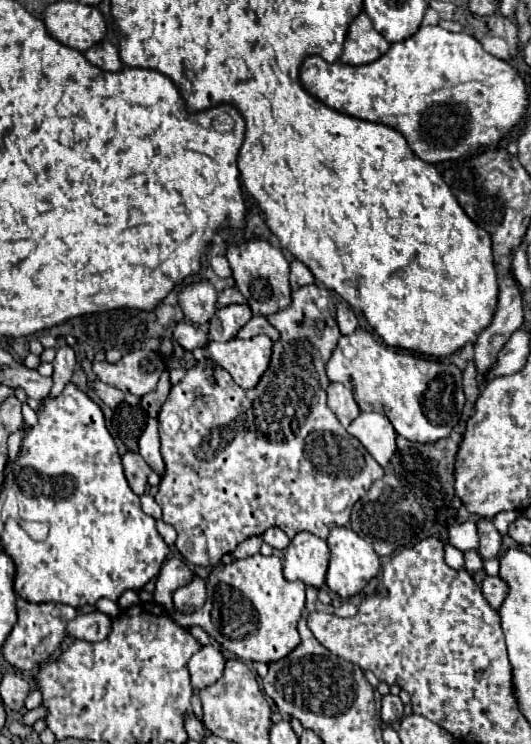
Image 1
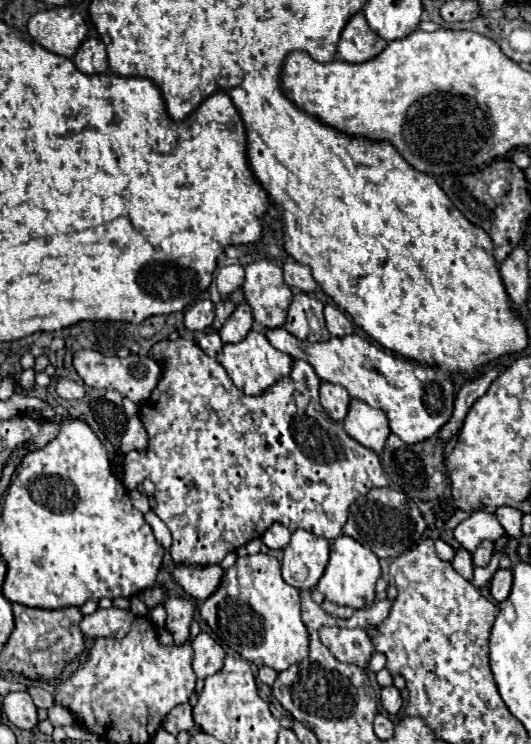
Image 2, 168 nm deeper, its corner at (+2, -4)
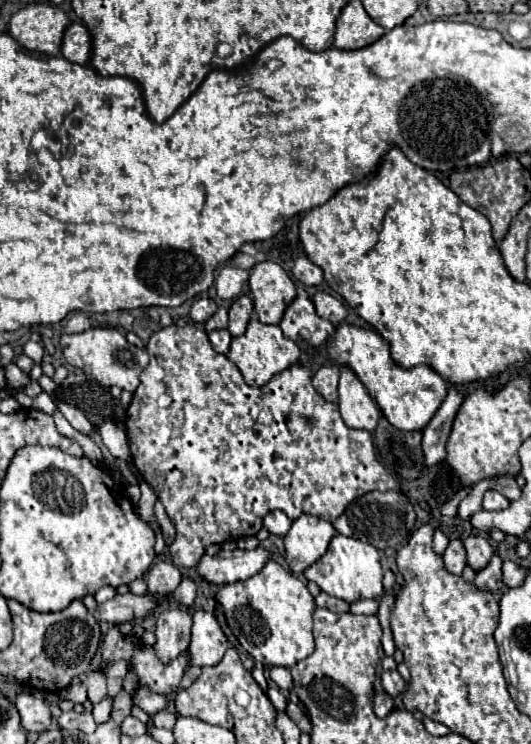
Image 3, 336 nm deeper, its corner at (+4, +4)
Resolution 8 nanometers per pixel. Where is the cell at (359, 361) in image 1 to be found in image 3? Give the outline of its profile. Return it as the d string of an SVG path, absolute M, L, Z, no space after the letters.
M342 323L336 329L334 337L328 339L326 353L328 359L334 361L338 367L348 367L356 373L356 377L368 389L370 397L382 409L384 417L400 431L424 429L446 397L448 383L432 367L428 365L416 365L410 369L400 367L390 355L390 345L374 329Z

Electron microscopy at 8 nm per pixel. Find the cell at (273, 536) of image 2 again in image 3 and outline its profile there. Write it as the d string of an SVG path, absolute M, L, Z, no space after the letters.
M270 511L266 517L264 517L264 527L272 533L272 535L286 535L288 529L290 529L292 521L286 517L286 513L282 511Z

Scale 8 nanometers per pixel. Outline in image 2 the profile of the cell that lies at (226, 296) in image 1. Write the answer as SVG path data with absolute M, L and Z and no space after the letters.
M222 299L222 301L216 305L216 319L214 319L212 327L218 331L218 329L224 325L224 321L232 315L232 311L234 311L234 303L232 303L230 299Z

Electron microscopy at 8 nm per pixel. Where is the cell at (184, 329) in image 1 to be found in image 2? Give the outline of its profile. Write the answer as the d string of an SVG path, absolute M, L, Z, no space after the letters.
M216 331L214 333L206 333L204 337L200 337L198 345L200 345L200 349L204 353L208 353L208 357L216 357L218 351L224 347L224 343L222 343L222 339L220 339L220 335Z

